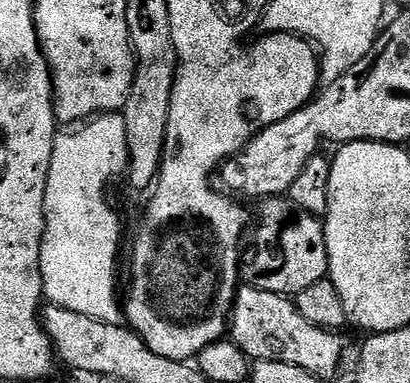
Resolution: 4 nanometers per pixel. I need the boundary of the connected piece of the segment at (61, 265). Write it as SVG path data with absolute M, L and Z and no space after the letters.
M107 113L93 116L89 121L66 129L63 133L55 134L54 148L52 149L52 165L48 165L48 181L44 193L44 237L40 245L40 277L42 278L42 294L45 302L51 307L60 309L72 309L72 313L81 313L83 317L92 317L92 321L104 321L108 325L123 325L124 307L120 302L120 287L118 291L118 246L122 243L122 223L118 220L116 212L110 208L110 199L106 196L106 183L113 181L117 175L121 176L130 166L128 157L128 129L124 129L124 117L120 113Z

